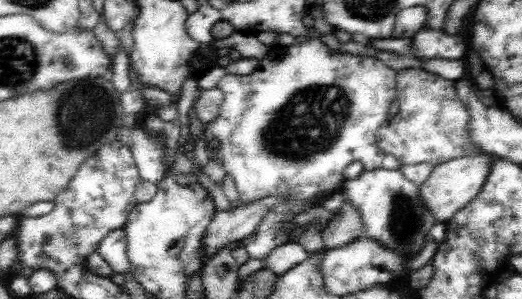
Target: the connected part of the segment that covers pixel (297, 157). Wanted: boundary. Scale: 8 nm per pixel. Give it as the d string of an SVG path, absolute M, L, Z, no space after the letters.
M301 37L289 46L270 48L254 73L241 77L227 74L219 81L217 87L224 93L222 106L218 116L205 125L205 139L219 141L216 159L234 180L242 205L263 200L265 196L278 200L278 205L259 222L255 239L245 246L249 257L262 259L272 249L287 243L289 233L283 231L283 223L291 223L291 207L305 199L319 204L325 191L337 189L343 183L344 175L339 173L347 165L359 161L365 171L382 166L384 151L377 145L376 133L388 120L389 107L396 98L397 79L383 79L383 71L375 71L375 65L377 61L369 63L369 67L351 65L351 54L341 55L325 39Z

